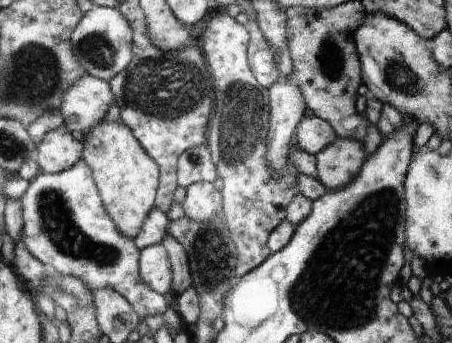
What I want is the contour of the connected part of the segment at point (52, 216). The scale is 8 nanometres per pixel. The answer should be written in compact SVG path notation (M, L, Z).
M83 160L56 174L39 172L22 197L26 227L24 241L34 257L58 273L81 278L92 291L112 289L126 297L140 317L165 312L164 296L152 291L140 279L140 250L134 240L123 235L105 208L92 181L92 170Z

